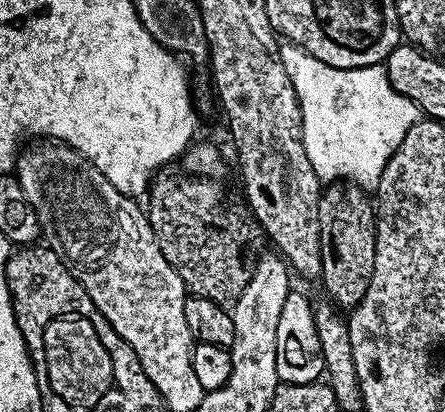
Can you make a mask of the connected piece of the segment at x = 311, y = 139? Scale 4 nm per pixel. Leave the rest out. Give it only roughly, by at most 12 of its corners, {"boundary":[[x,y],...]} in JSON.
{"boundary":[[279,54],[320,182],[378,190],[419,108],[386,68]]}

